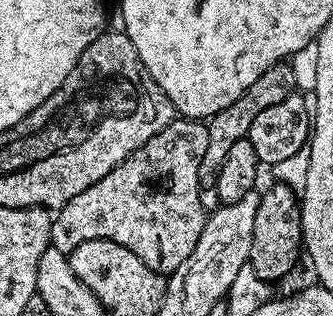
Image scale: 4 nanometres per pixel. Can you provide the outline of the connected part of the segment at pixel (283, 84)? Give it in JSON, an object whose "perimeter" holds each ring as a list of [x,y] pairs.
{"perimeter":[[[290,63],[273,65],[268,67],[268,71],[264,71],[264,75],[260,75],[260,79],[256,79],[256,83],[252,83],[252,87],[248,87],[248,91],[244,91],[244,95],[240,95],[240,99],[236,99],[236,103],[224,107],[224,111],[220,111],[205,122],[208,131],[208,151],[204,151],[204,159],[200,163],[198,183],[201,188],[198,191],[198,198],[206,210],[213,211],[220,204],[218,192],[213,188],[228,150],[236,143],[240,143],[240,139],[248,136],[252,123],[256,120],[256,115],[260,115],[260,111],[288,99],[288,95],[292,95],[295,91],[294,69]]]}

